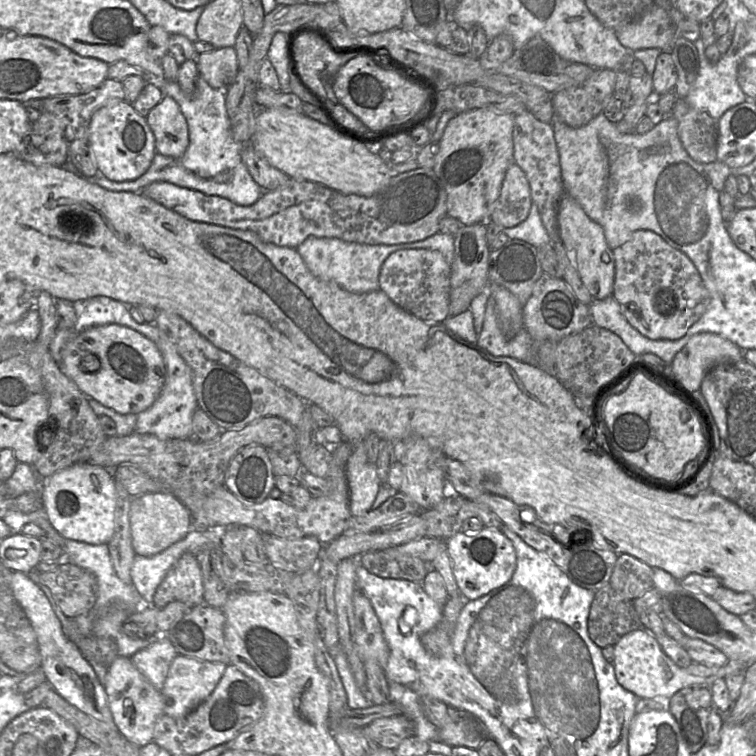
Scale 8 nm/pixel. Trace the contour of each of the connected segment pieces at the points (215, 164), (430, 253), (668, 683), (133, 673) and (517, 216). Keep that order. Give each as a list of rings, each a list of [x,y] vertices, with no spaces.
[[[201,77],[196,81],[192,96],[186,95],[177,82],[152,78],[147,81],[159,88],[163,96],[173,98],[184,115],[189,132],[189,145],[179,158],[156,154],[149,169],[139,178],[130,181],[115,182],[97,173],[86,177],[90,183],[116,192],[140,191],[154,182],[164,182],[175,186],[200,191],[206,195],[226,198],[240,206],[250,206],[258,201],[264,192],[249,173],[241,158],[242,143],[237,142],[231,130],[230,119],[225,107],[227,89],[211,88]]]
[[[410,248],[393,252],[379,274],[379,289],[399,307],[424,321],[443,322],[449,316],[451,268],[436,250]]]
[[[645,628],[624,635],[614,646],[613,666],[617,682],[638,698],[669,699],[679,690],[692,686],[712,684],[736,671],[744,671],[744,665],[729,659],[723,666],[707,666],[692,663],[686,668],[677,666],[662,650],[658,639]]]
[[[118,656],[108,666],[103,686],[118,731],[139,748],[154,742],[155,724],[164,713],[162,692],[157,690],[134,666],[131,658]]]
[[[513,162],[507,169],[500,194],[492,206],[489,220],[502,227],[523,222],[531,209],[532,196],[525,172]]]

